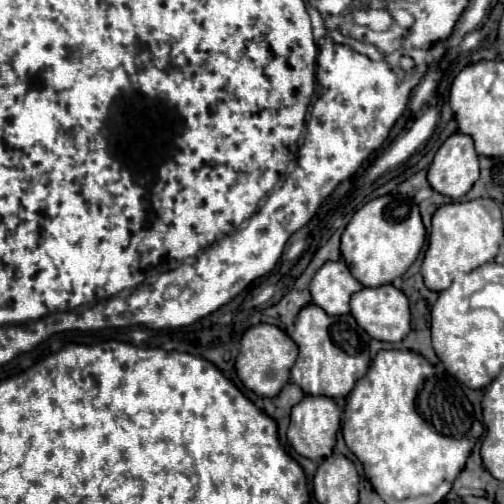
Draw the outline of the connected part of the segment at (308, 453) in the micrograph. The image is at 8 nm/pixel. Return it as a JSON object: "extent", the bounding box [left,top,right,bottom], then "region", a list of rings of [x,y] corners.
{"extent":[287,395,339,461],"region":[[[305,395],[293,409],[291,409],[291,423],[287,431],[287,439],[293,445],[293,449],[311,459],[311,461],[321,461],[333,453],[335,447],[335,435],[339,431],[339,407],[331,397],[323,395]]]}

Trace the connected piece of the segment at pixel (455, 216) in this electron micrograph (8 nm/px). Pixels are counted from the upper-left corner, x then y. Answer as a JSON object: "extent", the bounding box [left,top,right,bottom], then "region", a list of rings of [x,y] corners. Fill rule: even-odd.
{"extent":[421,199,503,291],"region":[[[473,199],[465,203],[445,203],[431,219],[429,247],[423,257],[421,275],[427,289],[443,291],[451,285],[457,273],[469,273],[483,263],[495,259],[499,245],[503,241],[503,221],[501,209],[493,199]]]}

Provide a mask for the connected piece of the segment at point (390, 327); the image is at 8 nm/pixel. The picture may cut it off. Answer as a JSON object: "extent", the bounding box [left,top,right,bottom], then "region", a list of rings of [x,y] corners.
{"extent":[351,285,411,343],"region":[[[381,285],[381,287],[363,287],[357,291],[351,299],[351,315],[357,319],[359,327],[369,333],[371,339],[397,343],[401,341],[409,329],[411,329],[411,315],[409,315],[409,303],[401,289],[393,285]]]}

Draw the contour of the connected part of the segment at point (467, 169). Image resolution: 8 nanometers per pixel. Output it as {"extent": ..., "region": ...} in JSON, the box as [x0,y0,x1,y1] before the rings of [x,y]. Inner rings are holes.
{"extent":[427,133,479,199],"region":[[[453,133],[435,153],[427,171],[431,187],[451,199],[463,197],[479,179],[479,161],[473,139],[463,133]]]}

